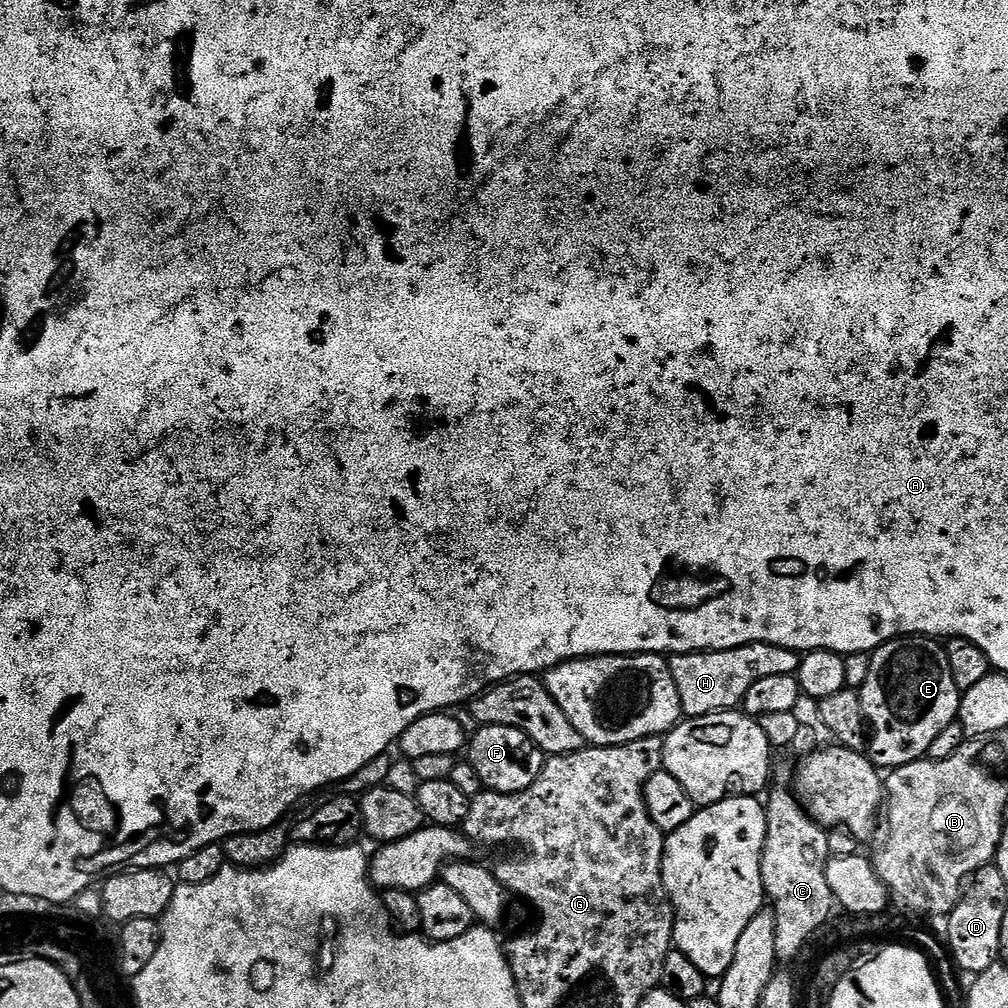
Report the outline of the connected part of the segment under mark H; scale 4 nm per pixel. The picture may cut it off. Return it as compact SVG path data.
M747 644L717 652L682 652L668 660L678 686L680 710L685 717L705 716L711 712L736 710L746 698L746 690L758 678L775 678L777 674L795 676L801 653L773 644Z

